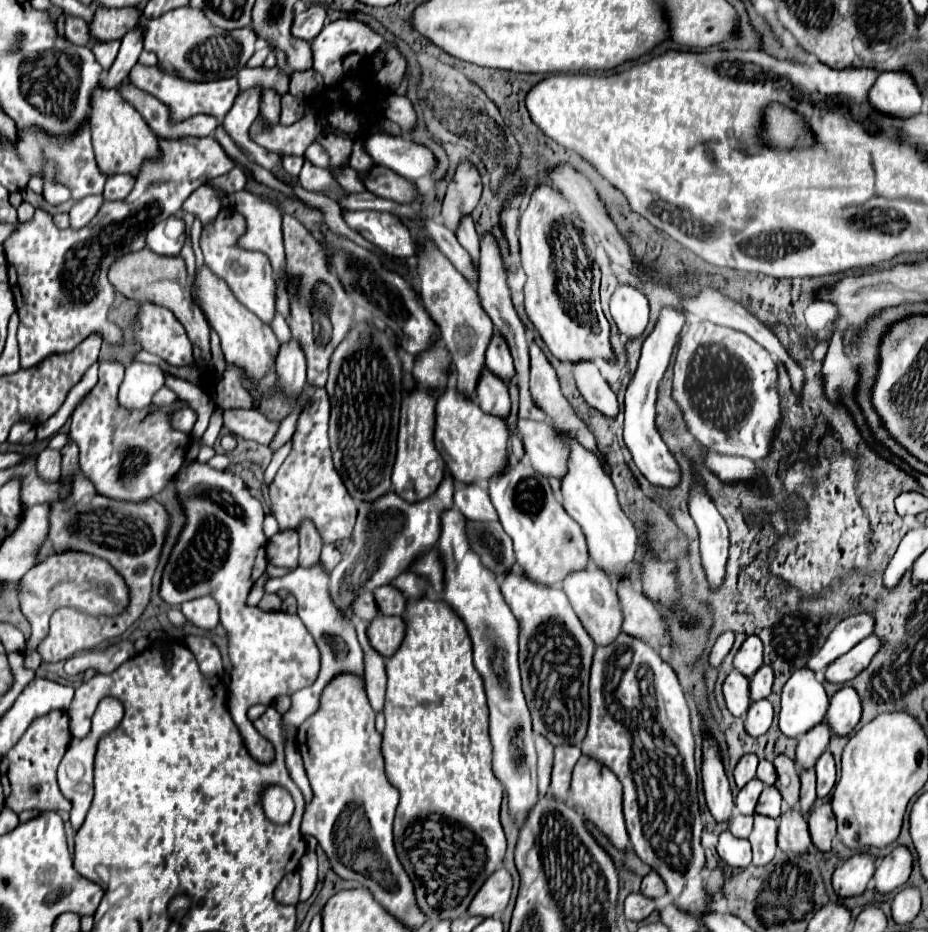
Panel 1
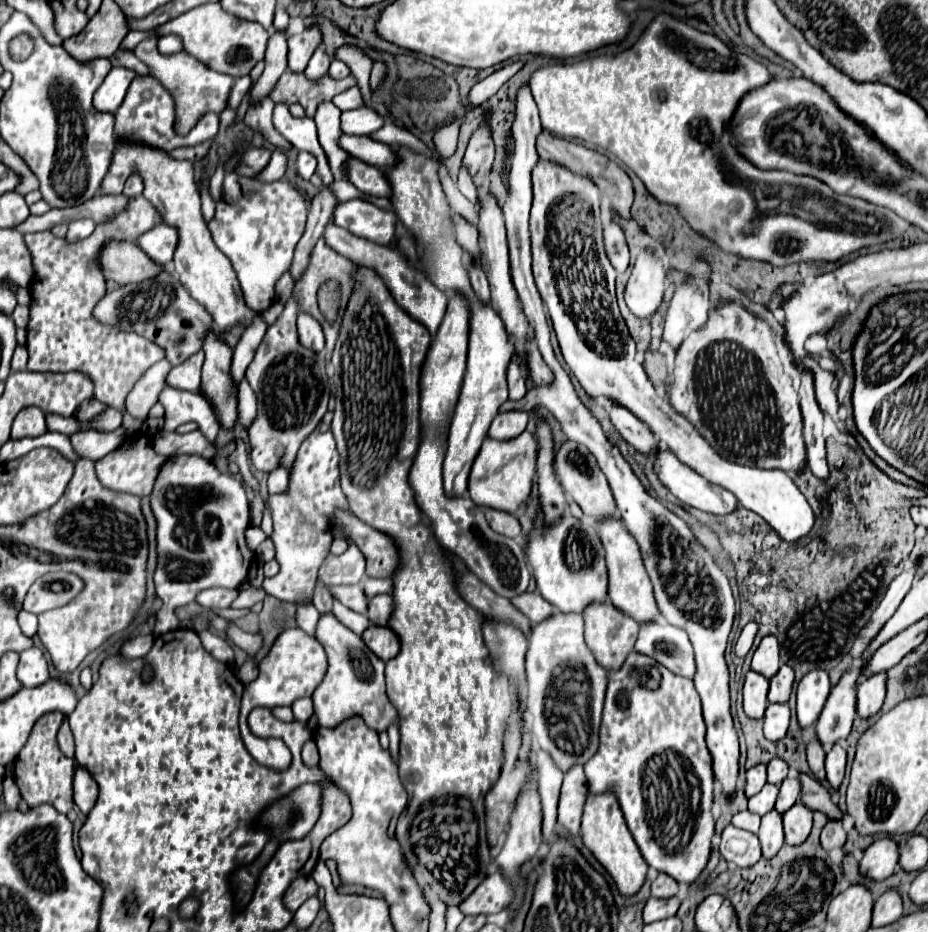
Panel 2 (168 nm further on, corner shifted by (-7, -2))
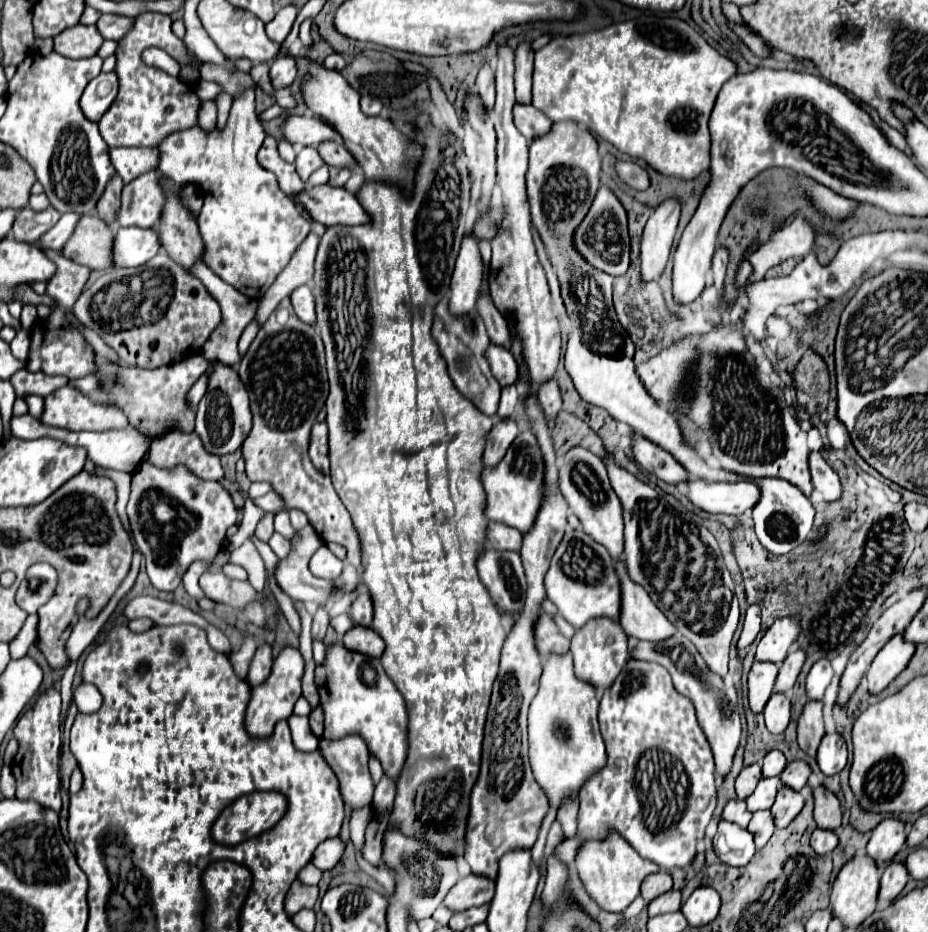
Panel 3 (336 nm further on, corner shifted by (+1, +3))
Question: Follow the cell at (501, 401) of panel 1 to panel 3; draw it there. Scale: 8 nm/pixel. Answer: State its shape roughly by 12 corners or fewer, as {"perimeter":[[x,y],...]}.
{"perimeter":[[512,419],[488,433],[484,465],[496,467],[518,435]]}

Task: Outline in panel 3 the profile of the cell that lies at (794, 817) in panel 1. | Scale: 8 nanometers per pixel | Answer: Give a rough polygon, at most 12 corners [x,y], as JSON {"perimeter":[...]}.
{"perimeter":[[782,785],[772,807],[776,827],[790,825],[804,797]]}

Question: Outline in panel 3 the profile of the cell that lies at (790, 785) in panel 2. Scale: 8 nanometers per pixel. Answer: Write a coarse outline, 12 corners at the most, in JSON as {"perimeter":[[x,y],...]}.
{"perimeter":[[806,761],[786,765],[780,779],[794,791],[806,787],[810,765]]}

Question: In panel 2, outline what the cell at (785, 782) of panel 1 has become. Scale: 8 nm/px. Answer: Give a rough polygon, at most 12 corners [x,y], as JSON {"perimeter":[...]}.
{"perimeter":[[800,774],[798,802],[828,818],[842,818],[828,790]]}

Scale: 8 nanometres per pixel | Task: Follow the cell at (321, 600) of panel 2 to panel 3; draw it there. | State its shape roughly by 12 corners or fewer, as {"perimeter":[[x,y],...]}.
{"perimeter":[[318,607],[312,623],[312,639],[324,641],[328,613]]}

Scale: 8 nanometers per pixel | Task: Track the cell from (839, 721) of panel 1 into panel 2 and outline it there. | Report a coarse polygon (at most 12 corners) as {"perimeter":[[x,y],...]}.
{"perimeter":[[886,674],[858,684],[858,718],[868,720],[886,696]]}

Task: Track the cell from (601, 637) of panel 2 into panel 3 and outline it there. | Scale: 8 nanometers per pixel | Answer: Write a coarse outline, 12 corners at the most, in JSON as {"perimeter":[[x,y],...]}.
{"perimeter":[[610,619],[576,631],[580,681],[606,691],[628,661],[626,633]]}

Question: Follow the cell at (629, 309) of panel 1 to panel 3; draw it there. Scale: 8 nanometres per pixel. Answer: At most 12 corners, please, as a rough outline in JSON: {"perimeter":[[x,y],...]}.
{"perimeter":[[670,197],[650,215],[642,235],[642,279],[666,267],[680,201]]}

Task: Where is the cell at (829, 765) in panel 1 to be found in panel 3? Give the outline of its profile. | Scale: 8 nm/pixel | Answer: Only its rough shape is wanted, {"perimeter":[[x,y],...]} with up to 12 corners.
{"perimeter":[[840,733],[824,735],[818,765],[824,775],[836,775],[848,759]]}

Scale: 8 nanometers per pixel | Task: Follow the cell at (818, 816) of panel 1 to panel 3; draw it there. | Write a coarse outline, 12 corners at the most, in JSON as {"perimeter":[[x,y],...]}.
{"perimeter":[[816,829],[810,841],[818,855],[832,853],[838,845],[834,831]]}

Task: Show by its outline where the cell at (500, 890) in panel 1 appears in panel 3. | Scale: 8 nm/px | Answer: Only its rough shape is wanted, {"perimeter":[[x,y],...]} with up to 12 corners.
{"perimeter":[[468,875],[444,905],[464,911],[494,897],[494,881]]}

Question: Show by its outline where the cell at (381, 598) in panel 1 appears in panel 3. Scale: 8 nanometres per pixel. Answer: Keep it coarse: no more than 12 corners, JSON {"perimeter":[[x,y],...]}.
{"perimeter":[[366,589],[352,601],[354,625],[370,627],[372,599]]}

